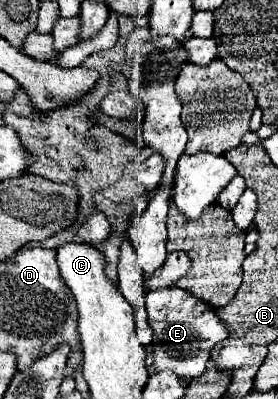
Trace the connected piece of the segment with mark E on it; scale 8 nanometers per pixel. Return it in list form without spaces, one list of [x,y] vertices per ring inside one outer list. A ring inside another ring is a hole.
[[[179,287],[149,291],[147,315],[149,315],[149,325],[153,329],[153,347],[155,347],[153,369],[173,371],[181,379],[199,377],[205,371],[209,351],[227,337],[227,329],[215,315],[215,309]]]

